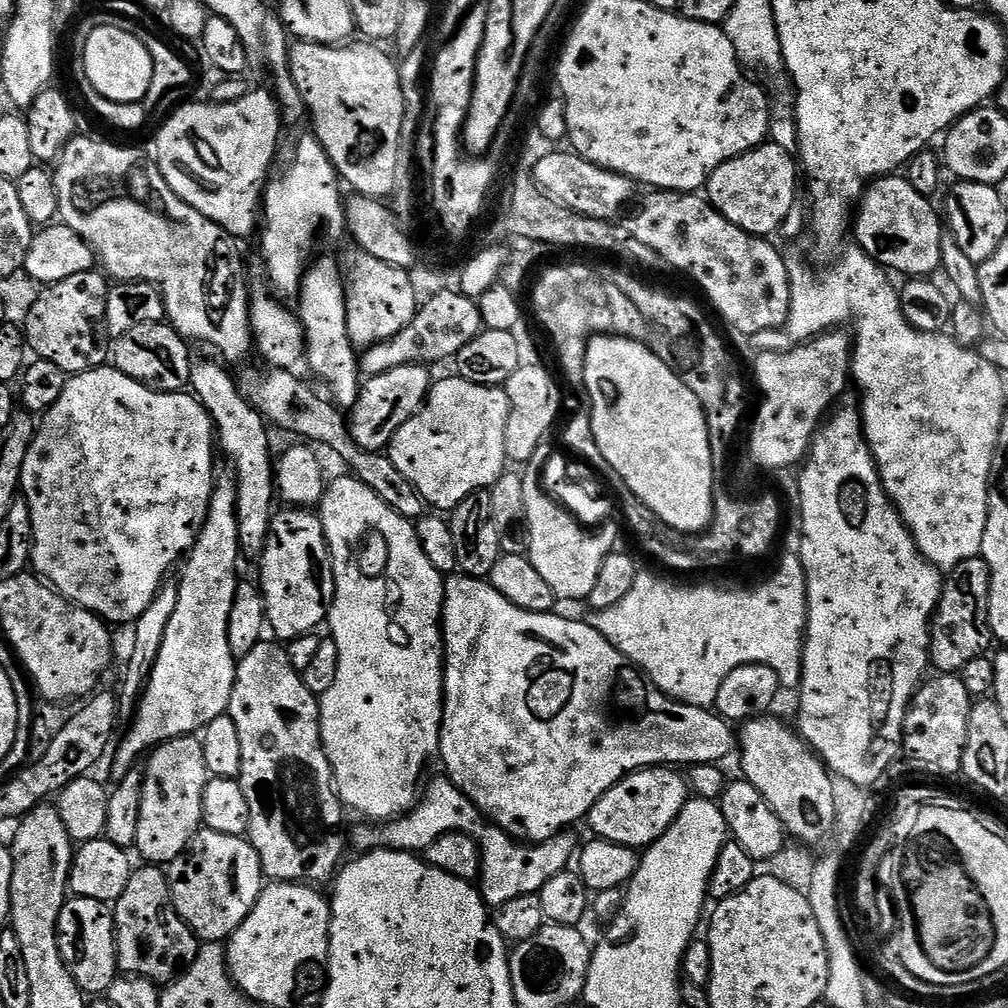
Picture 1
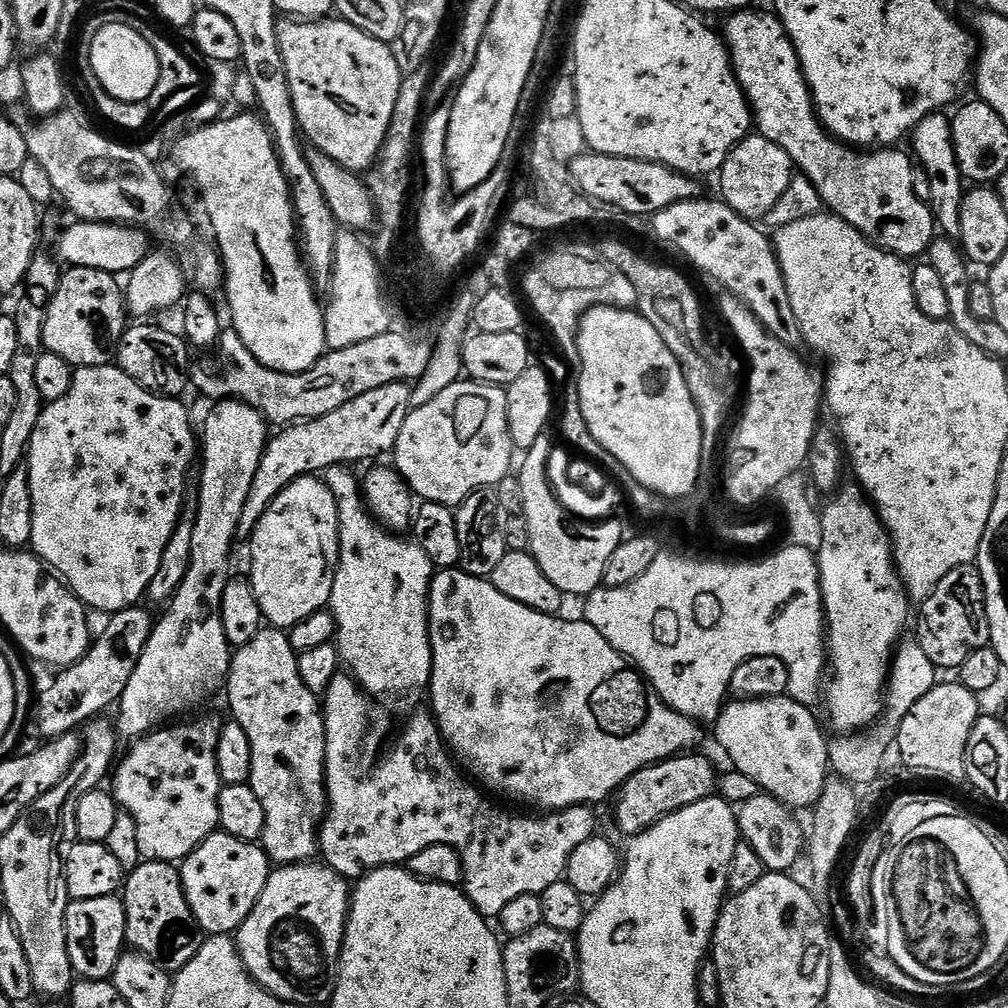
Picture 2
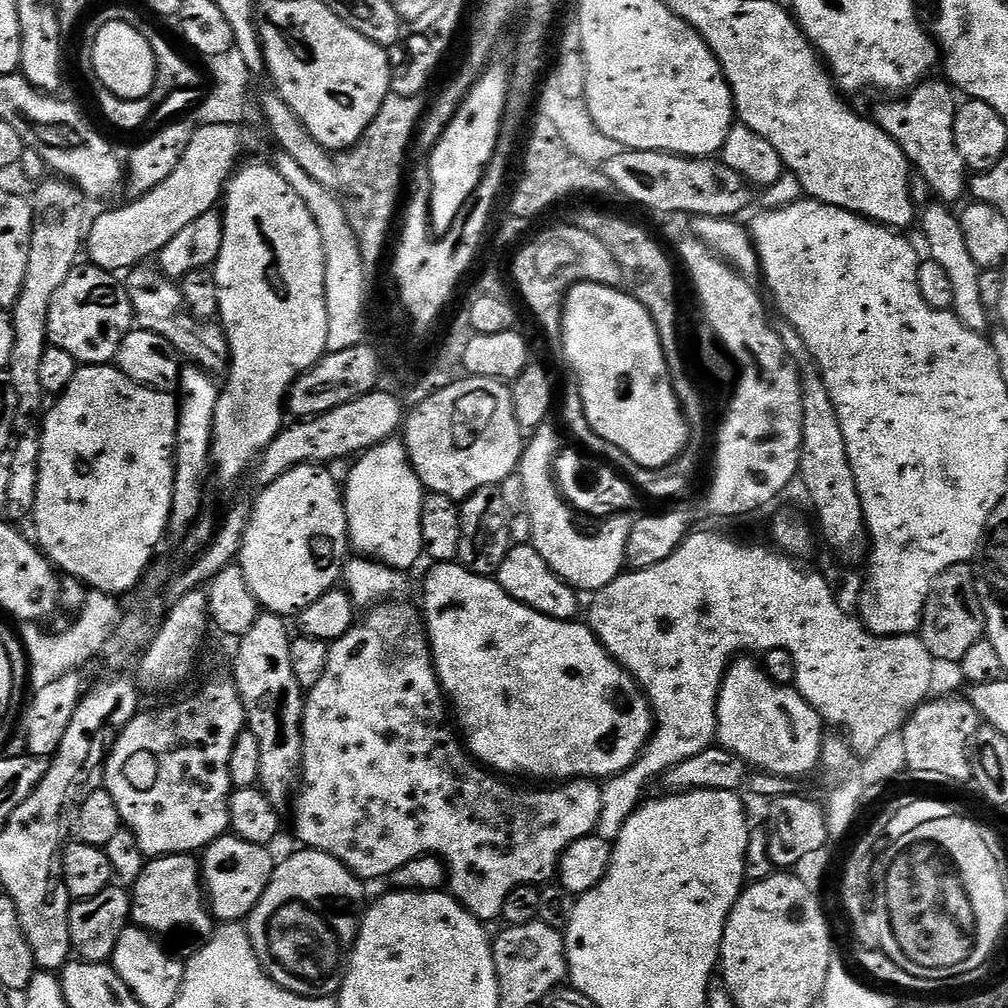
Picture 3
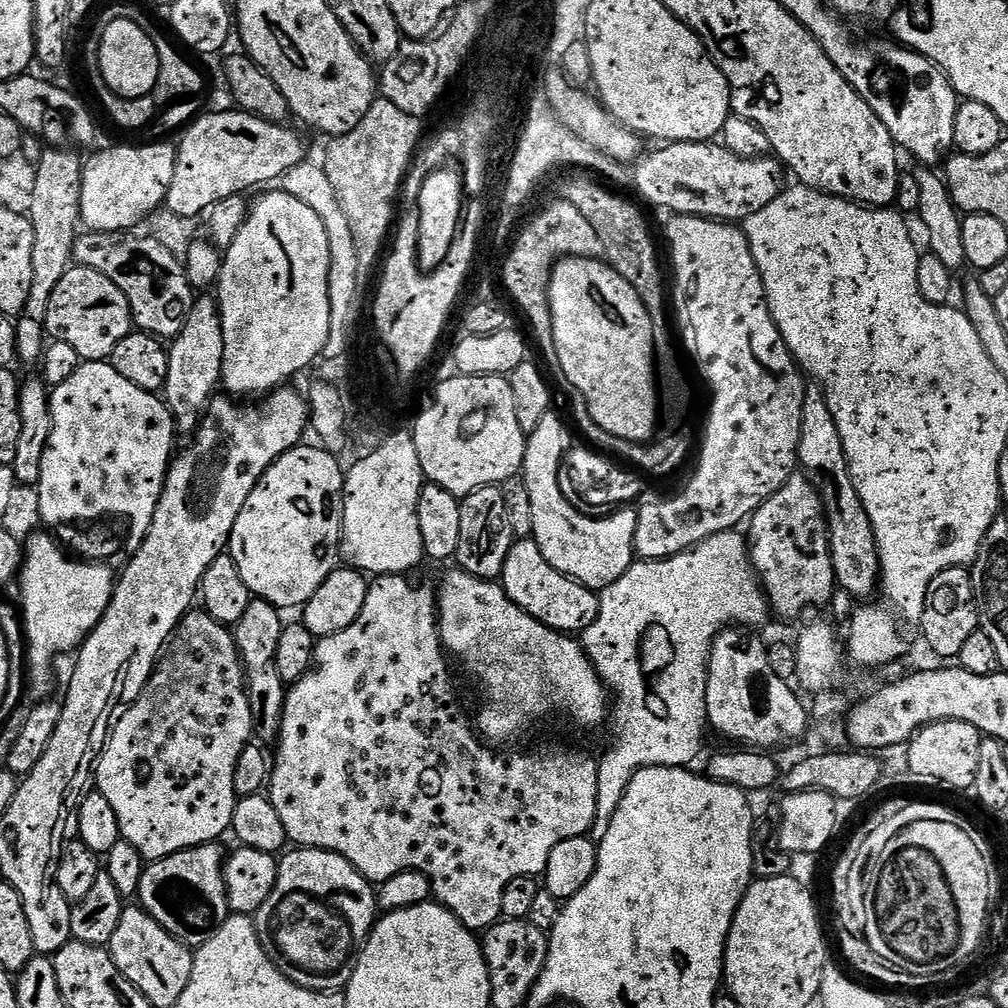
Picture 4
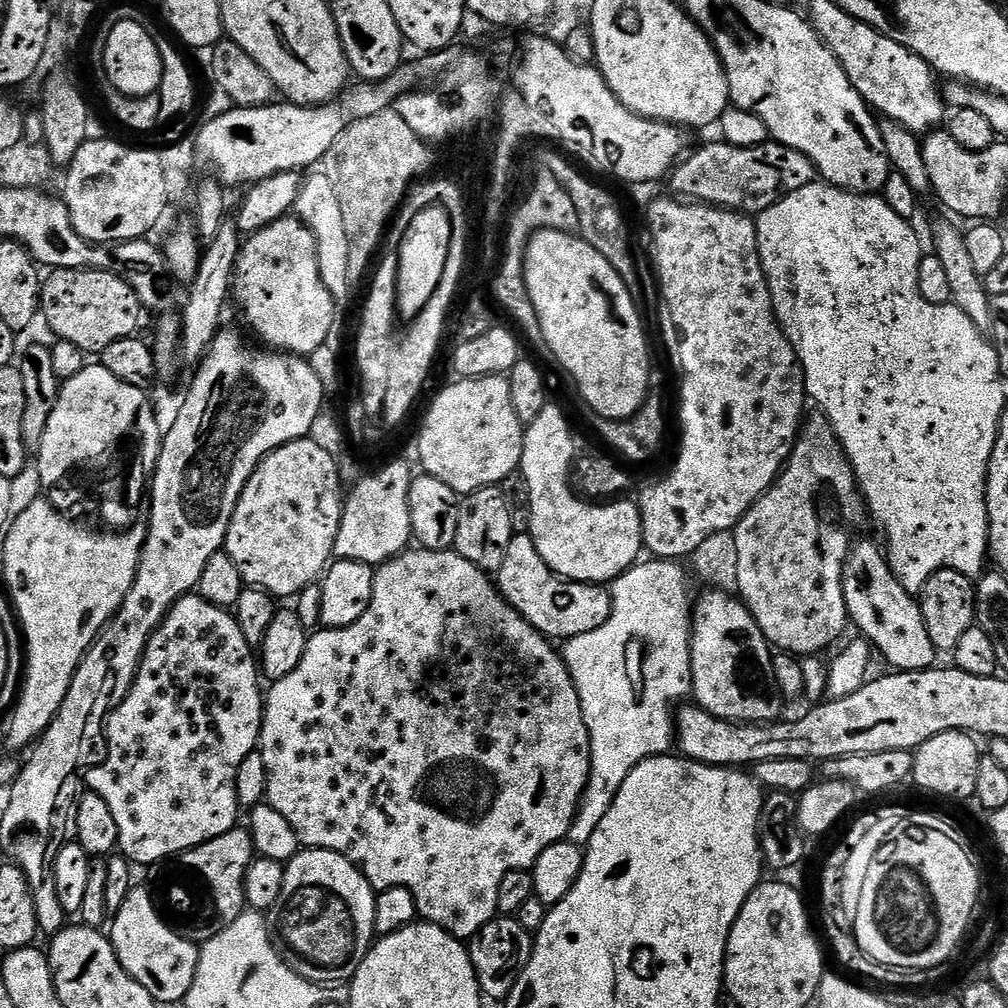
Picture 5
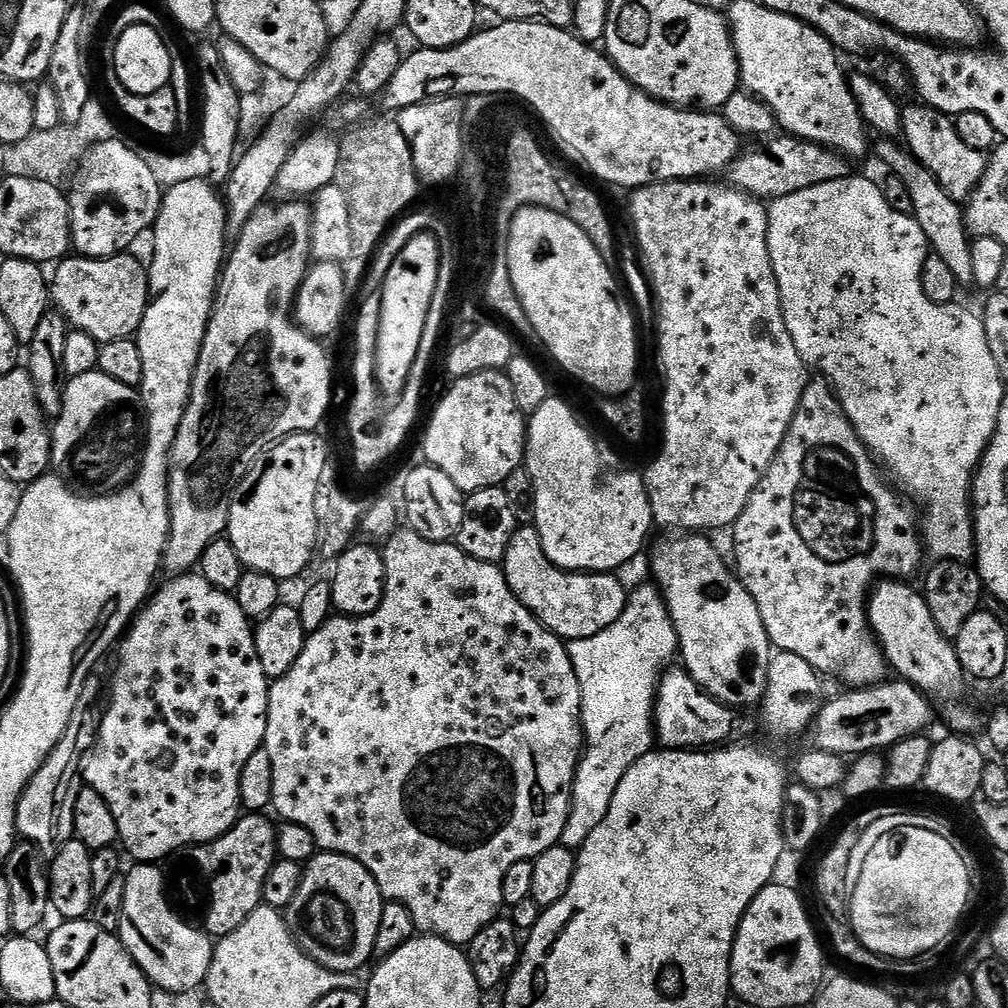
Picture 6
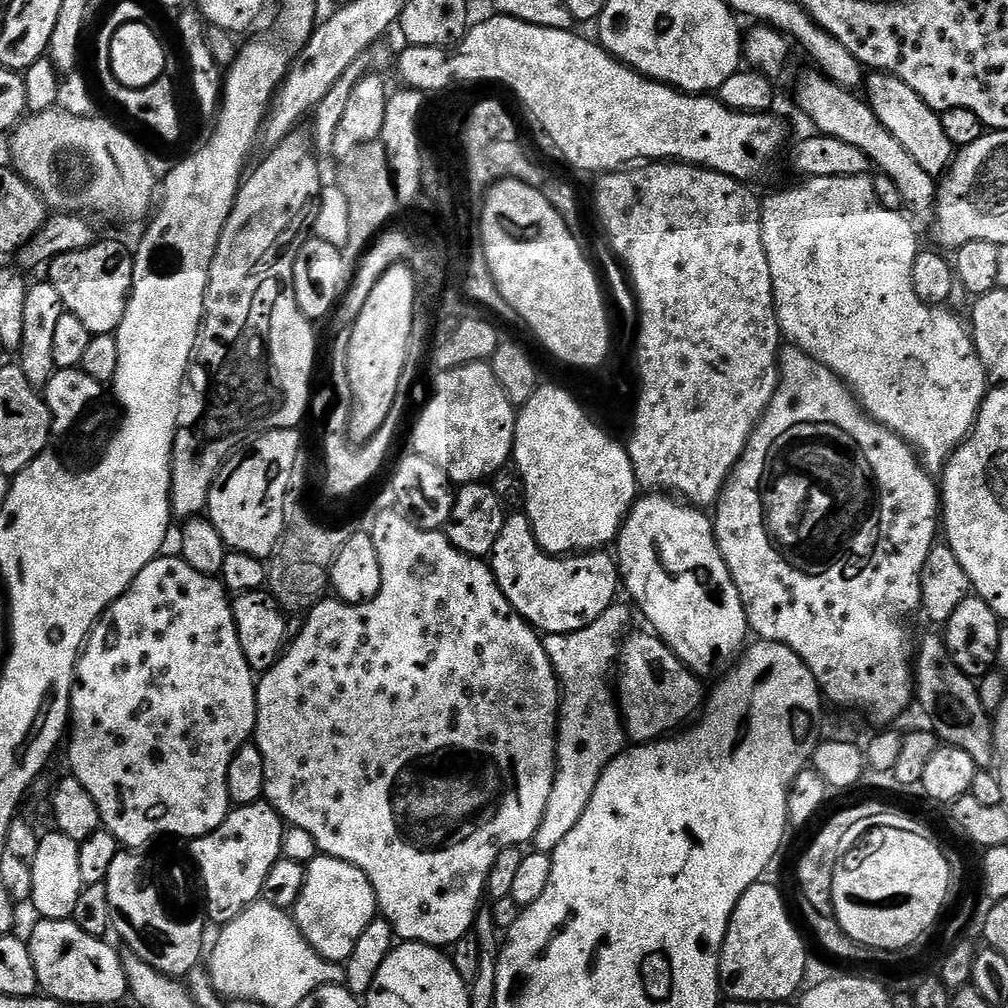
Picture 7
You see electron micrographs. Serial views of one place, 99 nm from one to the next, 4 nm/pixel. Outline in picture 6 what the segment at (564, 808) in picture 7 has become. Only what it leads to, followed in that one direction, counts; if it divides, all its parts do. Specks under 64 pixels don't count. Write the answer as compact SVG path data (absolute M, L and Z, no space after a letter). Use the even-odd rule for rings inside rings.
M655 586L649 588L632 588L628 597L628 604L622 610L622 614L618 618L618 622L614 622L614 626L610 626L606 630L602 630L598 634L594 634L594 638L582 638L581 640L571 641L567 645L570 662L574 668L574 674L578 678L578 686L580 687L580 727L584 733L584 742L580 754L580 760L576 764L576 776L572 779L571 803L568 809L568 821L564 824L564 832L560 835L560 844L563 847L573 850L579 849L584 844L589 833L592 832L594 826L600 824L608 806L613 798L613 792L618 788L618 782L622 780L626 774L626 770L630 770L630 766L634 766L634 762L638 762L638 758L642 758L646 753L653 751L654 748L654 705L656 702L656 685L661 674L673 663L674 657L678 652L676 642L676 631L672 625L672 619L668 616L668 608L664 604L664 598L660 595L660 589Z

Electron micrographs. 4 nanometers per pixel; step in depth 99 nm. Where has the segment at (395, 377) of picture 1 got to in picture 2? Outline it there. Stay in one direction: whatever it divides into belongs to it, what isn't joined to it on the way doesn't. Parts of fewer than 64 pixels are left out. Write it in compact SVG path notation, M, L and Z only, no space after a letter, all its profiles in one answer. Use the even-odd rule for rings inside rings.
M404 382L378 386L378 390L358 394L354 402L346 402L346 406L338 406L338 410L322 418L305 420L277 431L280 433L269 439L258 474L254 474L254 486L250 486L250 498L246 498L242 522L236 531L237 541L251 541L270 502L298 477L320 474L337 466L356 466L359 460L372 460L383 452L391 453L398 442L398 434L402 434L402 422L406 422L408 413L413 409L411 394L412 388Z

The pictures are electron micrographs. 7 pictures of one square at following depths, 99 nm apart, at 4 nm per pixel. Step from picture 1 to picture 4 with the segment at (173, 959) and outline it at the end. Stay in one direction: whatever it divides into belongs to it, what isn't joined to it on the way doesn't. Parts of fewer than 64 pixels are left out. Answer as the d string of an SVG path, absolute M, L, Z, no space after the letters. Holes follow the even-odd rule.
M219 843L199 844L197 848L187 848L181 852L170 854L161 860L151 861L145 867L138 893L139 907L155 918L163 928L170 929L177 940L183 942L189 949L195 950L202 947L208 940L209 933L191 932L184 928L180 920L172 924L172 908L164 904L168 900L168 891L176 888L179 884L185 884L192 892L197 892L206 903L209 904L208 912L216 919L216 922L223 922L228 919L230 909L228 906L228 895L226 894L226 882L224 881L224 861L226 859L225 849L220 849Z

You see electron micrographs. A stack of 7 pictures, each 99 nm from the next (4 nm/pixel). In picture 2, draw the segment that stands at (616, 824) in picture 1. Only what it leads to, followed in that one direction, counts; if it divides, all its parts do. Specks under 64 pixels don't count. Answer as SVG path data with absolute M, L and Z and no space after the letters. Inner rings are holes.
M681 754L671 760L663 760L651 764L636 772L618 790L620 809L616 812L616 824L628 835L628 838L639 838L642 833L653 828L660 820L670 814L690 806L694 802L702 802L713 795L718 788L718 772L701 754Z

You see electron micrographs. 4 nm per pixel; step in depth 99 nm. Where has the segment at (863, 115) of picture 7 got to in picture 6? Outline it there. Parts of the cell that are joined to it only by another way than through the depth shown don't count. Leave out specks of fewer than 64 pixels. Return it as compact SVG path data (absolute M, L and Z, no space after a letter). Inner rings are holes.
M892 138L881 139L879 143L877 148L875 145L874 156L876 152L877 158L885 164L885 169L902 178L902 183L906 185L906 190L914 202L911 215L918 222L918 226L922 226L922 234L926 234L929 249L938 258L942 258L946 266L950 266L957 285L975 285L974 268L970 259L970 233L964 222L964 208L953 196L946 194L942 186L938 186L934 174L930 174L930 170L926 170L926 166L922 166L922 162L918 162L907 147L901 146Z

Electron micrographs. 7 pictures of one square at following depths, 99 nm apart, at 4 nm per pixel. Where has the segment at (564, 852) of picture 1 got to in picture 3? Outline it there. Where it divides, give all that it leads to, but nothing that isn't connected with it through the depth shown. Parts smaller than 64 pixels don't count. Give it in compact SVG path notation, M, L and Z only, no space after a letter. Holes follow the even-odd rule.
M380 602L369 607L365 611L369 612L365 614L364 621L362 616L359 622L353 623L352 629L345 636L331 641L322 678L318 678L313 688L307 689L304 701L300 783L298 795L294 800L296 836L304 843L301 845L305 849L330 854L364 882L380 880L383 876L384 879L391 877L392 872L398 870L398 866L406 866L406 862L419 856L438 856L448 870L447 887L451 895L455 896L457 902L477 920L489 922L488 920L500 916L502 902L506 902L506 894L510 894L510 890L523 884L540 886L551 881L557 875L566 846L578 842L578 838L586 838L595 833L598 818L602 814L601 785L595 780L570 780L559 786L549 787L552 788L549 792L519 792L508 785L511 783L507 779L493 774L477 763L450 723L450 708L446 703L444 690L440 687L440 679L436 676L436 666L432 663L432 650L428 647L428 637L421 613L417 609L415 612L408 604L396 603L400 602Z

